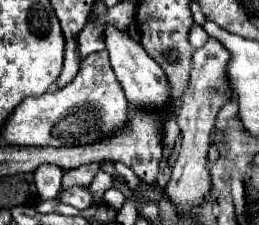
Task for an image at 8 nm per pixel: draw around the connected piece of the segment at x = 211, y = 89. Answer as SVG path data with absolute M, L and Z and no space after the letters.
M209 36L207 44L193 54L193 68L189 78L189 88L181 96L181 106L177 110L177 124L181 128L181 144L179 154L173 164L171 178L165 186L167 198L179 206L193 206L207 196L211 188L209 170L205 168L207 150L211 142L211 132L215 128L215 118L219 108L229 100L229 78L227 78L227 64L229 64L229 50L213 36Z

